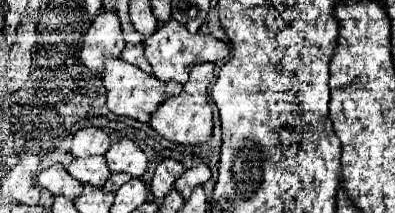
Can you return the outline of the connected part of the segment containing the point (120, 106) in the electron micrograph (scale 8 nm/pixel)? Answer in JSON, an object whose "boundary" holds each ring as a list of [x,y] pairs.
{"boundary":[[[106,58],[106,70],[104,70],[104,86],[108,90],[108,108],[110,112],[114,112],[116,116],[128,116],[132,120],[150,122],[152,112],[156,112],[156,108],[170,96],[180,94],[180,84],[178,82],[162,82],[146,72],[142,72],[136,66],[128,66],[128,62],[120,60],[120,58]]]}

